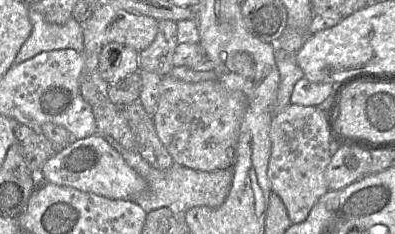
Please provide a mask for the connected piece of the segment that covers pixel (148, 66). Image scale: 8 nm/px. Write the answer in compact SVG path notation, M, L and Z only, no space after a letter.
M160 21L158 32L150 47L139 54L139 69L166 76L174 68L173 57L178 46L177 22Z

